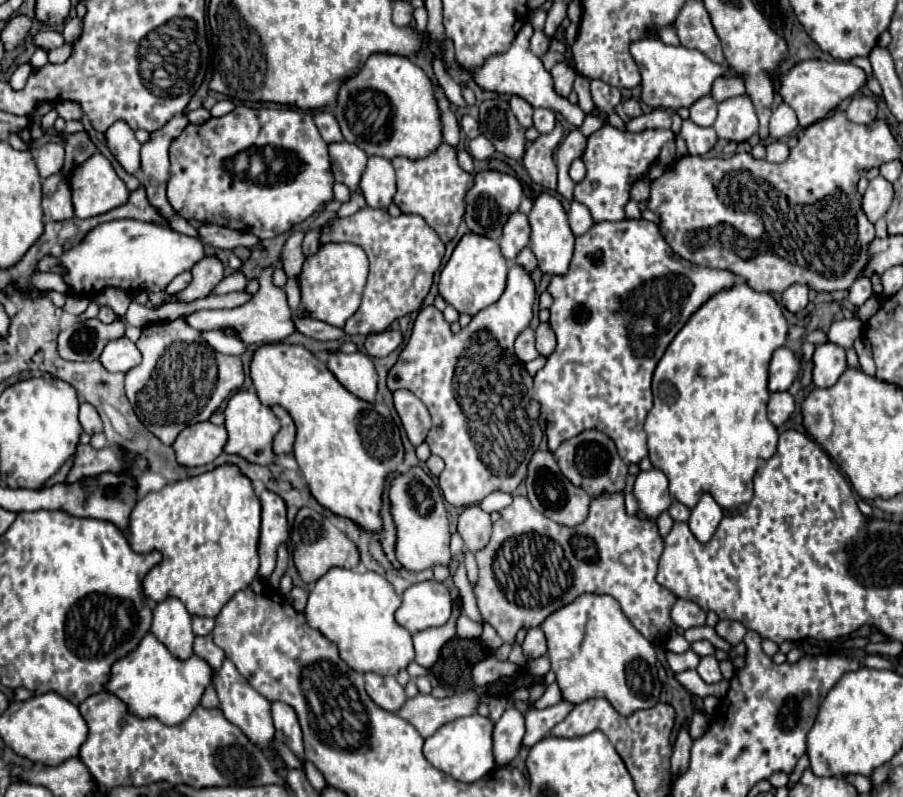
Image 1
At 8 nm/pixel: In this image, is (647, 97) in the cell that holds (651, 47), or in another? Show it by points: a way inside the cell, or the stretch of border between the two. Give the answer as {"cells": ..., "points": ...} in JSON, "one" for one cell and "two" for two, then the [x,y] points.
{"cells":"one","points":[[651,75]]}

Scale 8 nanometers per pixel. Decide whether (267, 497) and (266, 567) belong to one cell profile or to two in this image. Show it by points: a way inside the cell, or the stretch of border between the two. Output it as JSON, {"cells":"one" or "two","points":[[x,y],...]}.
{"cells":"one","points":[[266,534]]}

